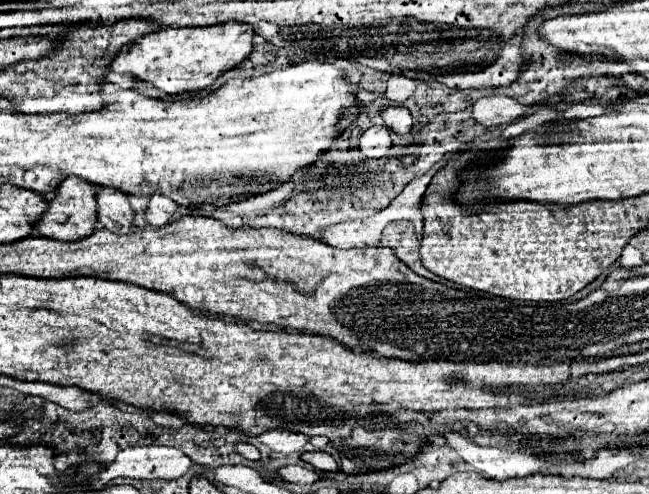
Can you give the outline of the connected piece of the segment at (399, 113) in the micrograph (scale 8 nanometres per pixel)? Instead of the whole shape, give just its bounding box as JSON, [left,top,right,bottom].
[381,106,413,135]

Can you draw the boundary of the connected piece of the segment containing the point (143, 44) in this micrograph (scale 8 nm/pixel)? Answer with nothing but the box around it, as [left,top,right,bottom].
[109,22,253,94]

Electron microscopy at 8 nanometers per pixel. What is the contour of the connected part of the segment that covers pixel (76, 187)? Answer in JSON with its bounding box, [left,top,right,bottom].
[35,176,97,240]

